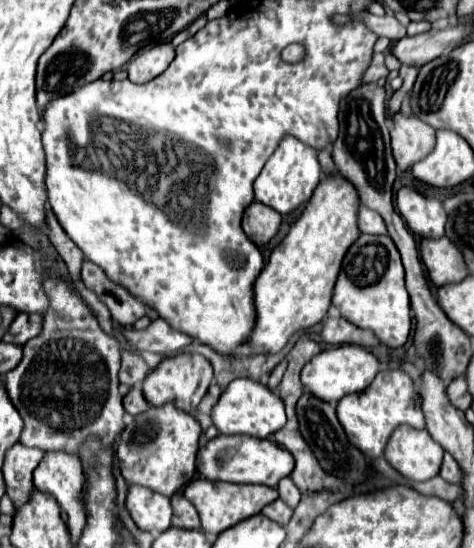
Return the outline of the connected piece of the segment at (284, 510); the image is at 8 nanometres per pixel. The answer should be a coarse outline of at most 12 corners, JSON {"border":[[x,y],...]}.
{"border":[[282,500],[264,506],[262,514],[278,524],[290,522],[292,508]]}

